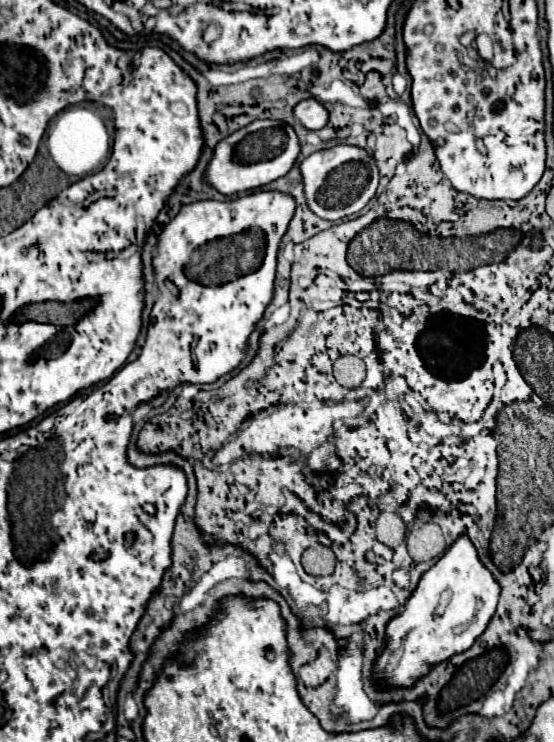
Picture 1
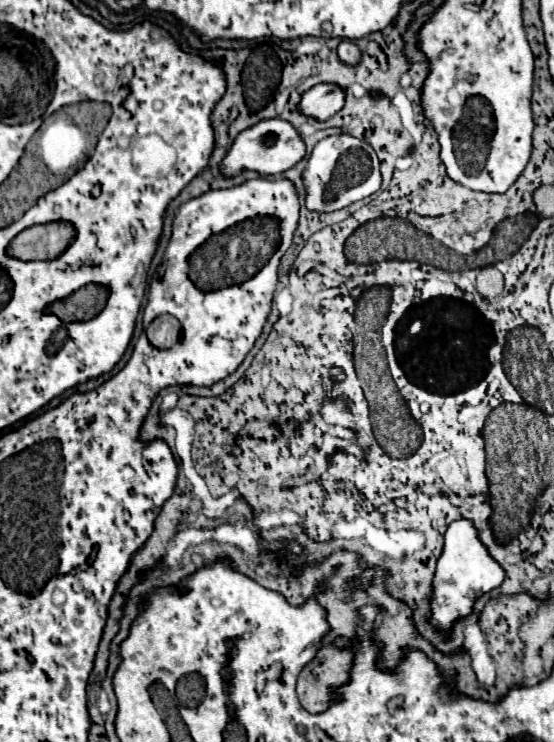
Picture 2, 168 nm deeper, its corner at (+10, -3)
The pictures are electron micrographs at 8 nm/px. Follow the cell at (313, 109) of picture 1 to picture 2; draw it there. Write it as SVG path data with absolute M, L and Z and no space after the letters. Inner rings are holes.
M320 83L306 91L298 103L298 111L316 121L326 121L344 105L344 91L336 85Z

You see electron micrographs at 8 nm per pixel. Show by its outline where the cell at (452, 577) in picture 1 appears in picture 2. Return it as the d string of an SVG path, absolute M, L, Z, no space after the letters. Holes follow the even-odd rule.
M466 519L454 521L444 535L444 549L436 561L432 595L428 599L430 601L428 623L436 627L436 631L450 637L454 623L472 613L476 599L500 587L502 581L504 581L504 571L500 569L500 565L496 565L496 561L492 561L492 557L488 557L488 551L480 543L474 525Z

